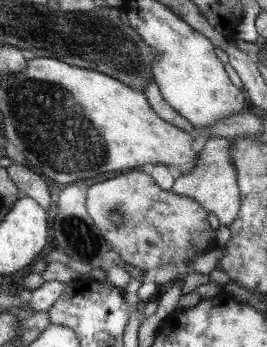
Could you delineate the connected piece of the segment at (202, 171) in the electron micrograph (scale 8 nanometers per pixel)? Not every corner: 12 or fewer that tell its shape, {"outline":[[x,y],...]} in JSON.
{"outline":[[211,136],[192,171],[170,189],[219,225],[239,215],[236,166],[226,137]]}

